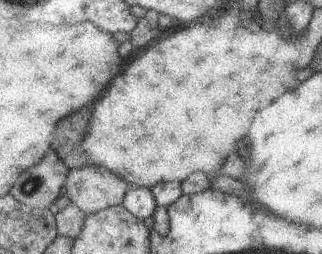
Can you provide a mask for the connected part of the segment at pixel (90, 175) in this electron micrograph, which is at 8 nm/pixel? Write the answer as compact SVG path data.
M86 164L81 169L71 169L64 183L64 191L72 204L75 204L85 215L97 213L107 208L122 205L129 184L105 168Z

